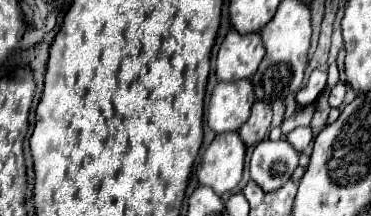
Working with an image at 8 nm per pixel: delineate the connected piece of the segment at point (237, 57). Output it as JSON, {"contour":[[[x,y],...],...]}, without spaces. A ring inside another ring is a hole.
{"contour":[[[229,30],[217,50],[217,80],[229,82],[251,78],[257,72],[257,66],[261,64],[263,56],[265,48],[259,34],[239,34],[237,30]]]}

